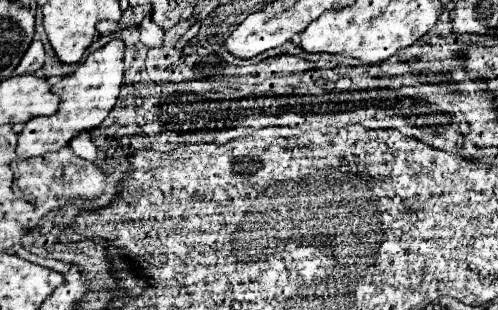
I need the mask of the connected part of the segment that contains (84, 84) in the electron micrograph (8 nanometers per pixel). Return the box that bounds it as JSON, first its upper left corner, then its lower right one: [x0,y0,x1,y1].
[16,40,124,158]

